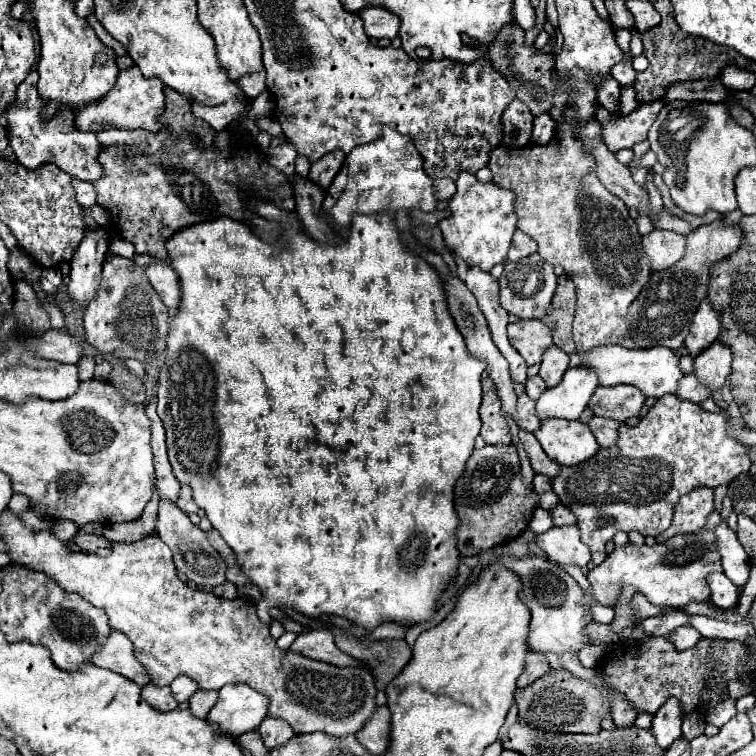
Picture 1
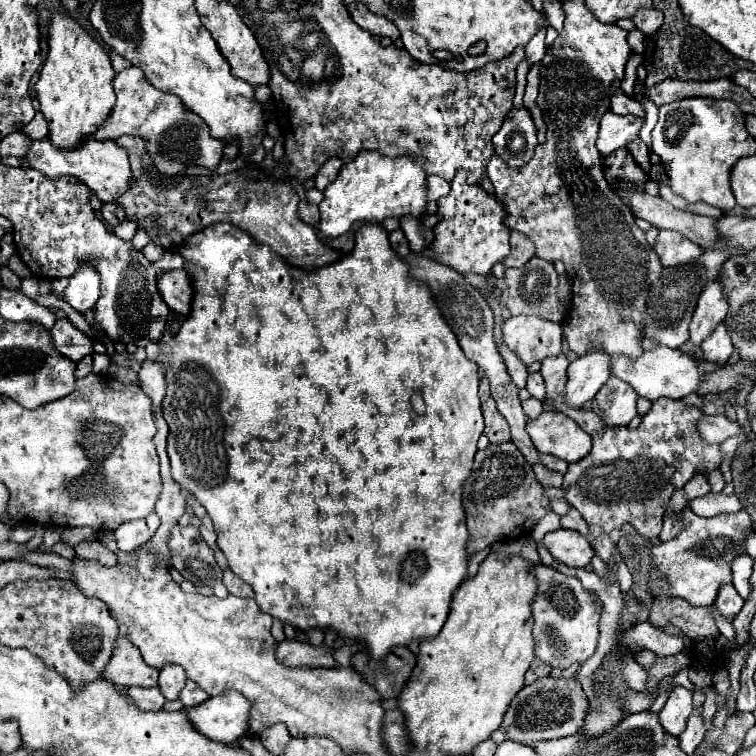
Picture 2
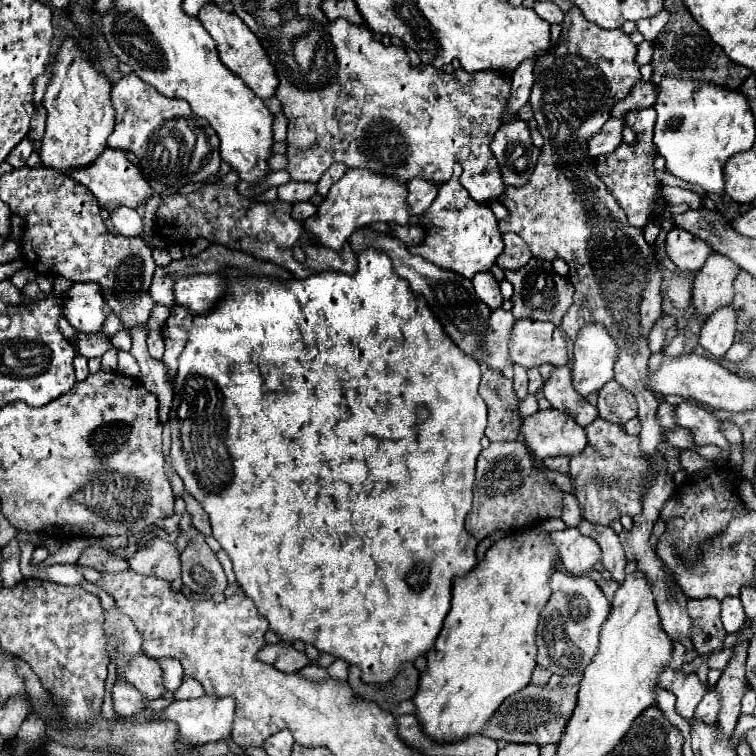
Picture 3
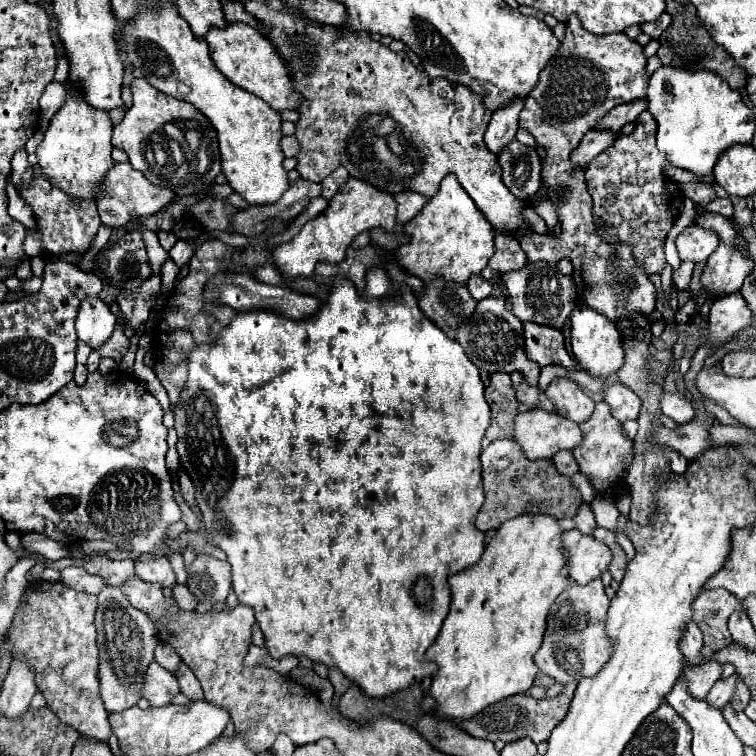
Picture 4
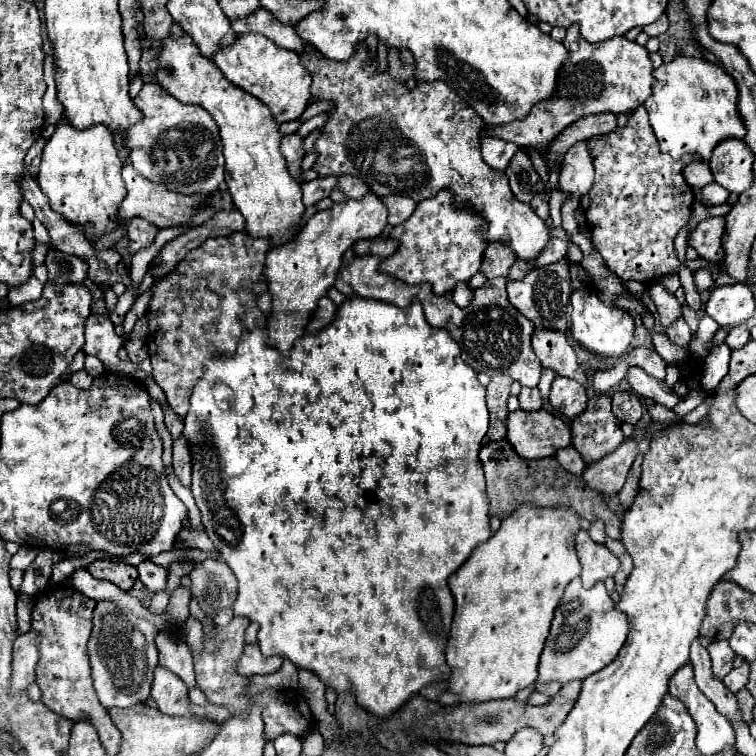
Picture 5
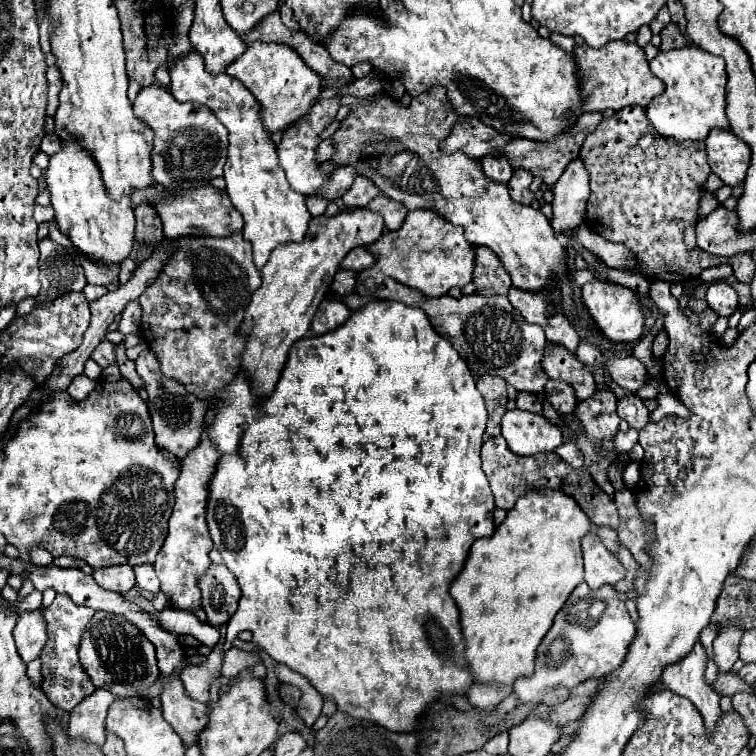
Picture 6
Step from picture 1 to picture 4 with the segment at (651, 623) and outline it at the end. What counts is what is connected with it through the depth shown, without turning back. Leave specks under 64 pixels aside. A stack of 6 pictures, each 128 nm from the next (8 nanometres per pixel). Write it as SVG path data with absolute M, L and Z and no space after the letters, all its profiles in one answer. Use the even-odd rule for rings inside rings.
M722 588L706 590L700 592L700 596L692 602L692 610L694 610L692 620L704 634L704 646L708 646L712 652L718 652L732 644L726 620L732 612L742 610L740 600L736 600L730 592Z

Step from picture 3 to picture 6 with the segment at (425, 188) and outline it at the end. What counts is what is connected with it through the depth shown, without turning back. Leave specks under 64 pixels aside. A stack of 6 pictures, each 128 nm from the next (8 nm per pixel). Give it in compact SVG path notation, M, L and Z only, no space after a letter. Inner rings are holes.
M382 194L376 196L374 200L370 200L368 208L374 210L374 212L380 212L384 216L384 222L386 222L388 230L400 228L402 222L404 222L404 218L406 218L406 214L408 214L408 210L404 208L404 204L392 200L388 196L382 196Z

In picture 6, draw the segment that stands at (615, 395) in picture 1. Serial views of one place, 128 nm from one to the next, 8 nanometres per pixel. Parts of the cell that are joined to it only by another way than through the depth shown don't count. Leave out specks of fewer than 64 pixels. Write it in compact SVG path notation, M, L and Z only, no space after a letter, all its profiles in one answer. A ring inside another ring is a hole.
M628 394L618 400L618 416L630 424L630 428L642 430L648 424L648 408L636 394Z

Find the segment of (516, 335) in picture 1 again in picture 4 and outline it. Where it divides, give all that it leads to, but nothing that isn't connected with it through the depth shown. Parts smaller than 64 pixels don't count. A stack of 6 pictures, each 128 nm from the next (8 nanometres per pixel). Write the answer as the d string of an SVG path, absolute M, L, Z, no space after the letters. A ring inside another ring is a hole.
M524 322L524 350L532 362L540 366L556 364L564 368L576 368L576 360L564 348L564 336L560 330Z

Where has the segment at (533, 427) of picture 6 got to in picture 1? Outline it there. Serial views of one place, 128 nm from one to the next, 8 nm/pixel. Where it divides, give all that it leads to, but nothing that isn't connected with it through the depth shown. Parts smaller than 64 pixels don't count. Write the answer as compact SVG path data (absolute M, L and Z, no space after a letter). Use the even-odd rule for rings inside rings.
M542 420L542 428L534 432L534 436L542 444L548 458L560 466L576 466L600 450L594 434L580 420Z

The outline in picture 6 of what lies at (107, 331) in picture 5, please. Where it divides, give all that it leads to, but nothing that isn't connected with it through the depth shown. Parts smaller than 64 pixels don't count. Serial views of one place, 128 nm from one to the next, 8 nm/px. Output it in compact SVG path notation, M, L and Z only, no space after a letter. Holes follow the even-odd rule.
M102 340L92 352L92 360L96 360L102 368L116 364L116 344L112 344L108 340Z

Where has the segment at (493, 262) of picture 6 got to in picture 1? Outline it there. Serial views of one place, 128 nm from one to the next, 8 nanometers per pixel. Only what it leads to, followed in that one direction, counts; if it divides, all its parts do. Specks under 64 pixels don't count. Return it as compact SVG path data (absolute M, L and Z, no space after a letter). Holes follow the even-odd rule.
M516 230L516 232L514 232L514 238L512 238L512 246L510 246L510 250L508 250L508 260L516 262L516 260L520 260L520 258L524 258L524 256L534 254L536 250L538 250L538 244L536 244L528 234Z

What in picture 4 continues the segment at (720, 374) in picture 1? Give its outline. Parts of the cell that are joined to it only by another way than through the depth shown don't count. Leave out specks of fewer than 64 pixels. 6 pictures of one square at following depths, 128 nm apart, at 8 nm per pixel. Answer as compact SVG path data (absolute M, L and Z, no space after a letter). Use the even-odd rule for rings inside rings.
M734 292L732 296L720 296L720 300L714 300L710 308L708 318L708 336L710 346L720 348L726 342L730 342L736 332L740 332L744 326L750 324L750 312L744 304L744 298Z

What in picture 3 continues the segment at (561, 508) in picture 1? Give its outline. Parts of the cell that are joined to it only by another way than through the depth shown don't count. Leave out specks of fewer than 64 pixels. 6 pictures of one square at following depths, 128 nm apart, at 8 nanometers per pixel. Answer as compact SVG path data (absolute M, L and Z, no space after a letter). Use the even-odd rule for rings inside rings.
M580 520L578 524L578 530L584 534L584 536L590 536L594 538L599 544L602 551L602 564L616 582L624 582L626 578L626 556L624 556L624 548L620 544L620 538L616 536L616 533L612 528L608 526L596 526L596 524L590 524L586 520Z

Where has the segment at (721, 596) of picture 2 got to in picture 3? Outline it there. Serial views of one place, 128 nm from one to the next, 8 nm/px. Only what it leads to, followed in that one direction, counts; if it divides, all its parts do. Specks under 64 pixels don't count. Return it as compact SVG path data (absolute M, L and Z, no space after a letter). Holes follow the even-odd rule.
M726 596L722 600L722 624L724 624L726 632L736 634L744 620L746 620L746 616L744 616L744 608L740 604L740 598Z

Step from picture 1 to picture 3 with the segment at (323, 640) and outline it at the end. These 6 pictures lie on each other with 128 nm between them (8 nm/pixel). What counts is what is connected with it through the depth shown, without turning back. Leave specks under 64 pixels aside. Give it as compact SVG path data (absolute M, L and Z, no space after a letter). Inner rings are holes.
M268 644L258 652L262 662L276 666L280 672L298 672L310 664L310 658L304 652L292 648L292 644Z

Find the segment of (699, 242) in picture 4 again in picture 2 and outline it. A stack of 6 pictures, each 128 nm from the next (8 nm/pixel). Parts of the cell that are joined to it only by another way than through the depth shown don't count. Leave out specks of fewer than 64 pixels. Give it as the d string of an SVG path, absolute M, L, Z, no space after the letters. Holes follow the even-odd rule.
M660 230L654 250L660 256L662 266L688 264L702 254L700 246L692 244L686 236L680 236L680 232L674 230Z

